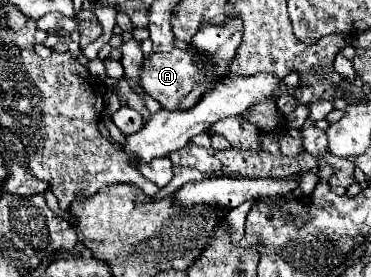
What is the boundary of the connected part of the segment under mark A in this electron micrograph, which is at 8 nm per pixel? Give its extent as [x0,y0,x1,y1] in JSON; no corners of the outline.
[140,47,206,109]

